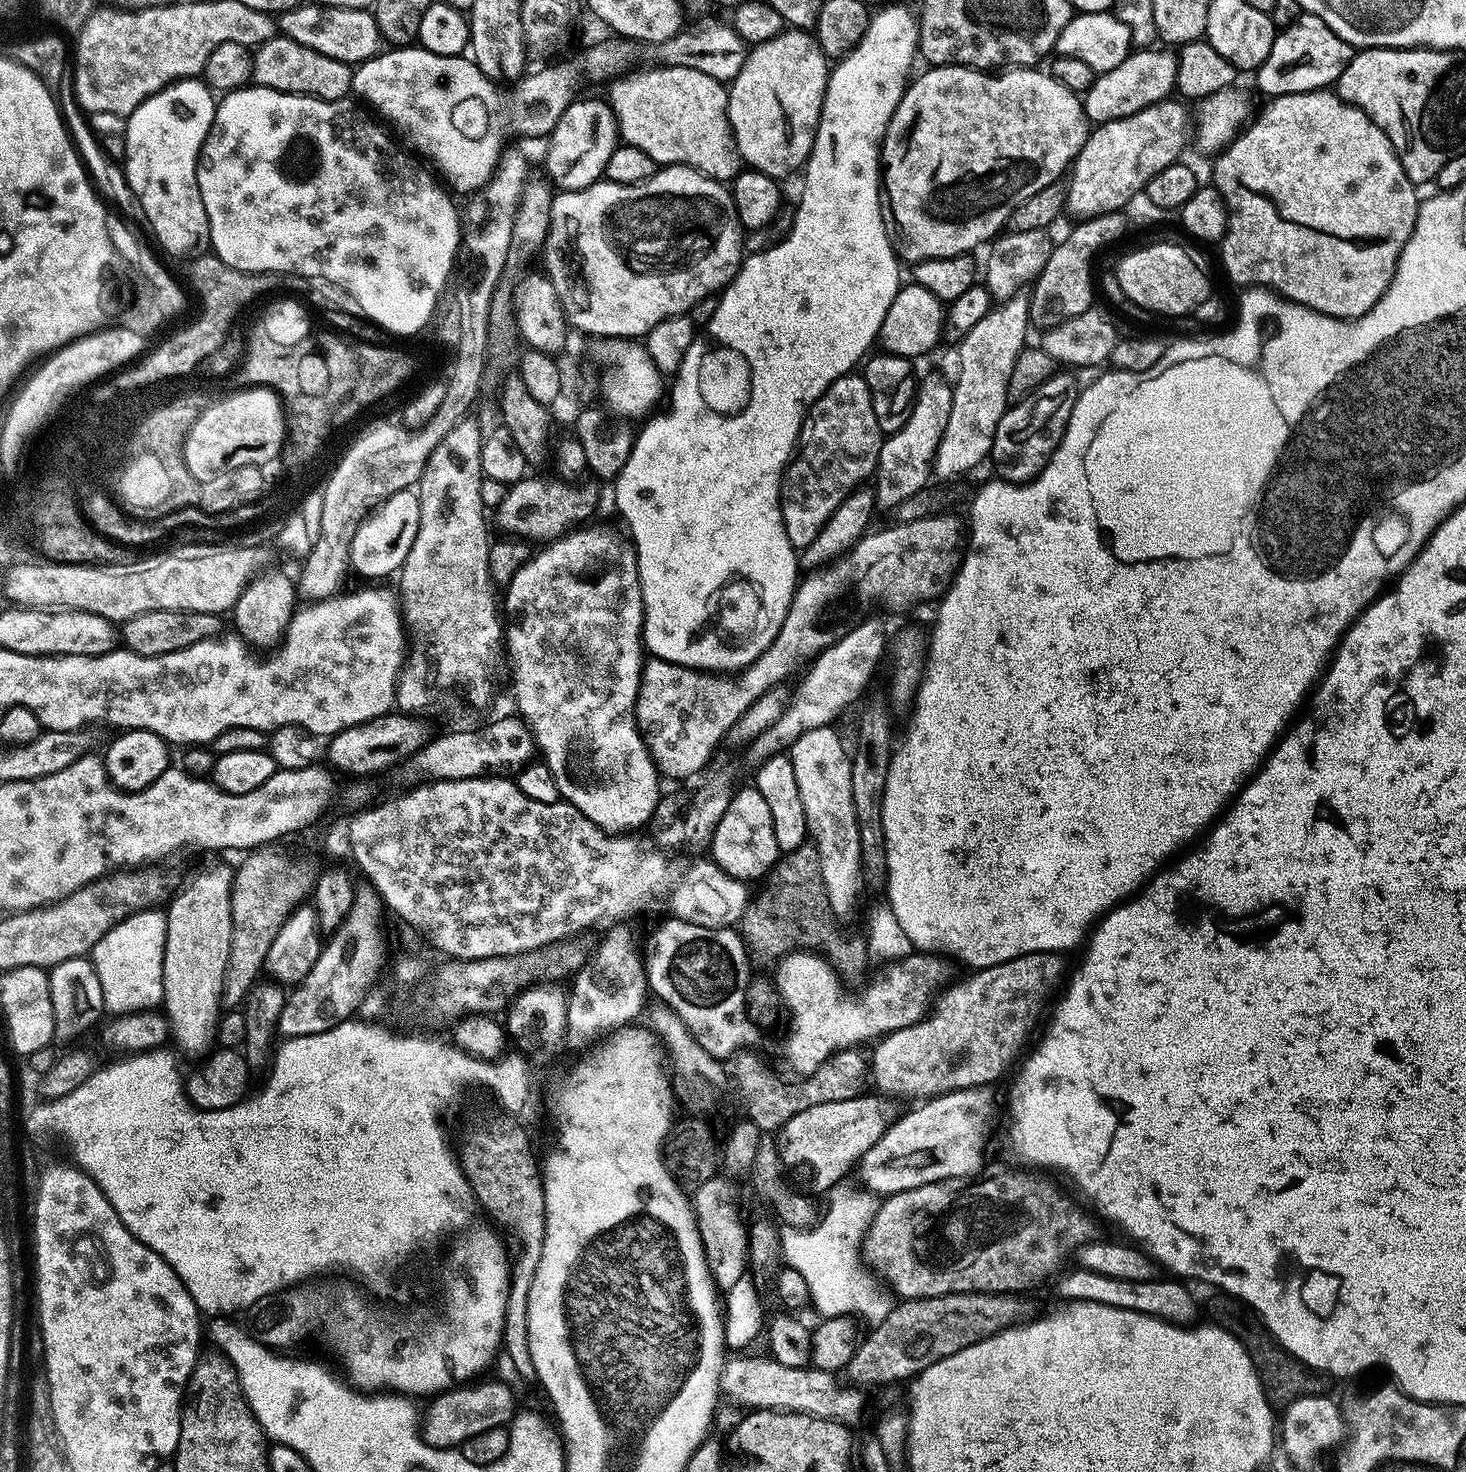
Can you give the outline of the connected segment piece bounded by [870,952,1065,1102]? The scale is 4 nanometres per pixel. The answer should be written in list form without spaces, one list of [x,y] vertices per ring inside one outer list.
[[[1031,952],[993,968],[973,971],[968,974],[972,976],[958,981],[957,984],[949,983],[935,997],[924,1019],[914,1022],[914,1026],[889,1032],[873,1047],[877,1048],[873,1050],[872,1058],[870,1056],[870,1080],[871,1083],[876,1083],[875,1091],[888,1098],[901,1096],[904,1100],[923,1102],[931,1100],[933,1096],[957,1092],[963,1088],[995,1085],[995,1080],[1007,1070],[1016,1055],[1017,1058],[1021,1055],[1020,1050],[1040,1016],[1044,999],[1051,994],[1052,987],[1060,980],[1060,975],[1061,980],[1065,975],[1064,959],[1058,952]]]

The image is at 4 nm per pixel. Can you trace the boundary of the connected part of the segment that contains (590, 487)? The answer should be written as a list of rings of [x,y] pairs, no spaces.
[[[525,475],[523,480],[511,485],[506,498],[502,498],[502,502],[494,509],[494,516],[496,516],[497,522],[508,531],[505,533],[515,534],[517,537],[529,542],[537,542],[536,540],[540,540],[539,542],[551,542],[557,537],[563,536],[564,533],[575,526],[581,525],[592,518],[590,516],[597,508],[600,500],[600,490],[594,483],[586,481],[574,483],[554,476],[547,480],[544,476],[532,475]]]

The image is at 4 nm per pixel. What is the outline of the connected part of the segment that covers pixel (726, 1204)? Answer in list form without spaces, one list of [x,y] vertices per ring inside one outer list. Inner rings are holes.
[[[713,1178],[695,1189],[690,1203],[696,1214],[698,1234],[702,1238],[702,1246],[712,1283],[717,1289],[727,1290],[734,1282],[746,1275],[749,1267],[748,1238],[746,1224],[740,1221],[740,1212],[736,1209],[736,1200],[732,1197],[732,1188],[726,1181]]]

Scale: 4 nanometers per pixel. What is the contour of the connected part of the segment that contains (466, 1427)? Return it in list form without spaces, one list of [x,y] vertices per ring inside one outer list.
[[[504,1380],[482,1381],[454,1386],[431,1399],[433,1402],[424,1414],[424,1437],[432,1448],[453,1449],[485,1430],[509,1425],[518,1412],[513,1390]]]

